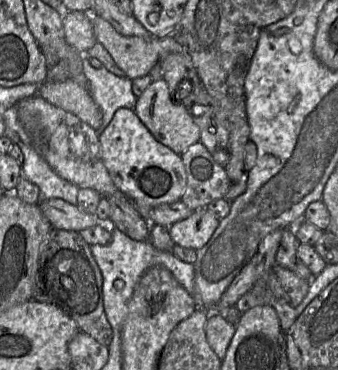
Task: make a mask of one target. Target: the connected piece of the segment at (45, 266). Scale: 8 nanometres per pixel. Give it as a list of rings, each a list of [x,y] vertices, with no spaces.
[[[53,228],[41,247],[32,299],[50,304],[68,315],[79,331],[108,346],[112,328],[103,309],[102,276],[90,245],[73,230]]]

